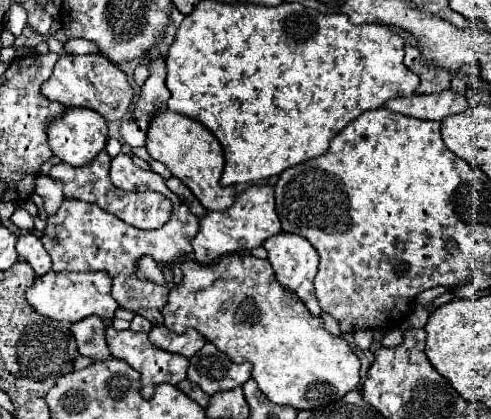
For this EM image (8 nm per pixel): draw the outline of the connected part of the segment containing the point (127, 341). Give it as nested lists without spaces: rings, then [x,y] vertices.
[[[109,326],[105,338],[107,338],[107,346],[109,346],[111,356],[125,360],[131,368],[135,368],[141,374],[141,382],[143,382],[141,394],[143,394],[143,398],[151,398],[153,392],[155,392],[155,388],[161,386],[161,384],[173,384],[173,386],[177,386],[179,382],[183,382],[187,378],[189,358],[183,358],[181,354],[171,354],[171,352],[155,348],[149,342],[147,334],[133,332],[133,330],[115,330],[113,326]]]

